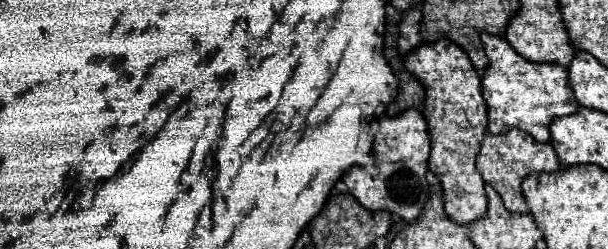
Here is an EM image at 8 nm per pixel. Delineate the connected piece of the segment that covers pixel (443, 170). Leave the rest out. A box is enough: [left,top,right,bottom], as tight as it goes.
[405,38,489,224]

